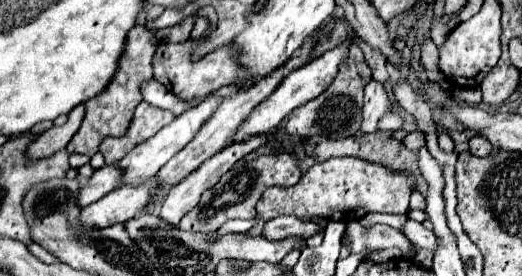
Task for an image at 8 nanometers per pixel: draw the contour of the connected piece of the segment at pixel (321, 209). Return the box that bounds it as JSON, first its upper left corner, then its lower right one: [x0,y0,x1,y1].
[248,156,416,236]

